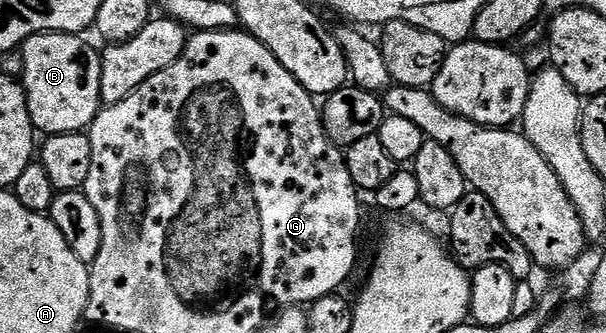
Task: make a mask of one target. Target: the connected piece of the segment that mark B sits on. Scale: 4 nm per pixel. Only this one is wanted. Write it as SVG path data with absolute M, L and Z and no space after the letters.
M38 33L21 46L23 77L31 122L40 134L82 133L101 108L101 53L73 33Z

